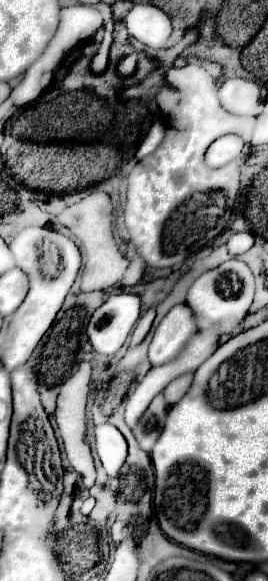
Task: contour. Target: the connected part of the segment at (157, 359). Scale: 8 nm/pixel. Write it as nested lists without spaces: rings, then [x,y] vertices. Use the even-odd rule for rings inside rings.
[[[184,303],[172,307],[154,331],[152,343],[148,347],[150,363],[162,365],[164,361],[174,359],[182,351],[182,345],[186,345],[186,341],[196,333],[196,329],[194,317]]]

